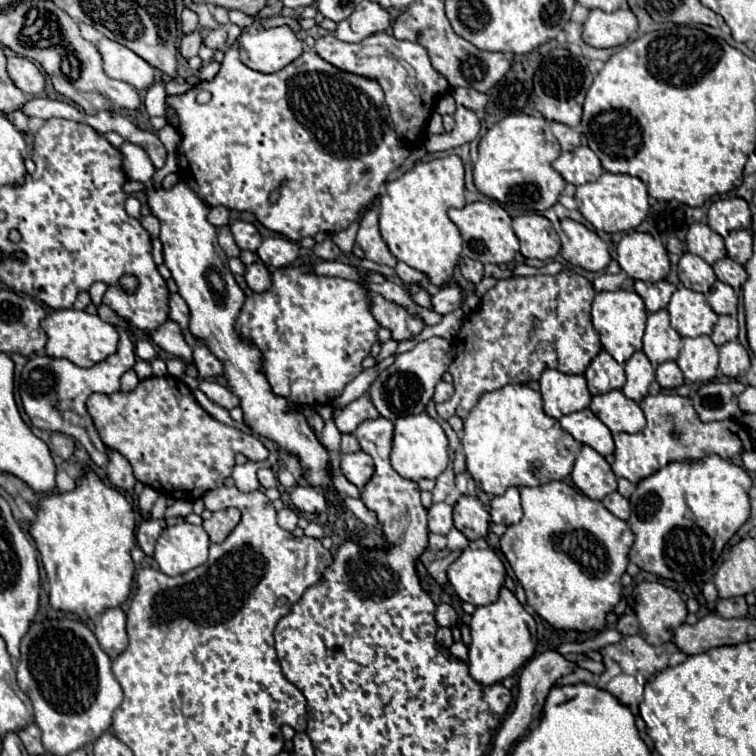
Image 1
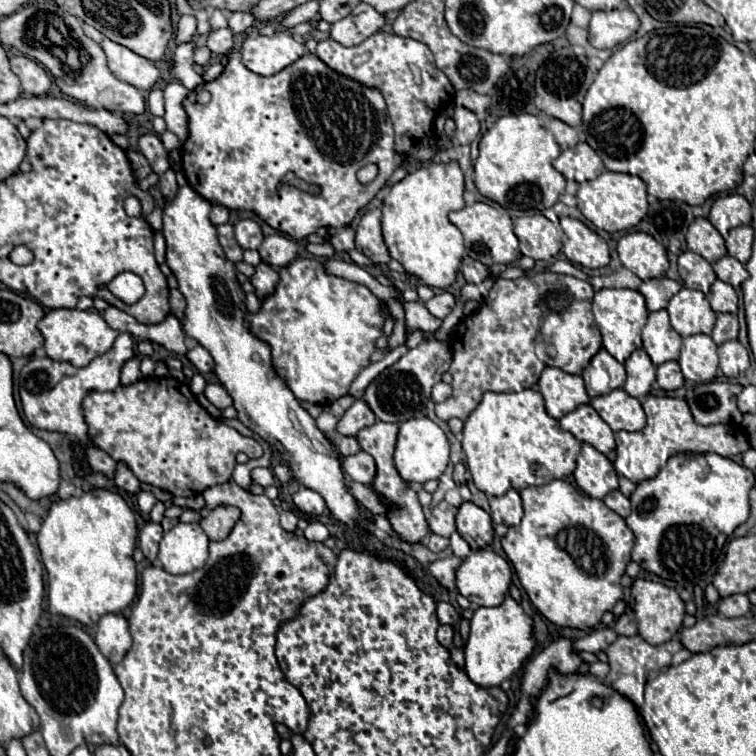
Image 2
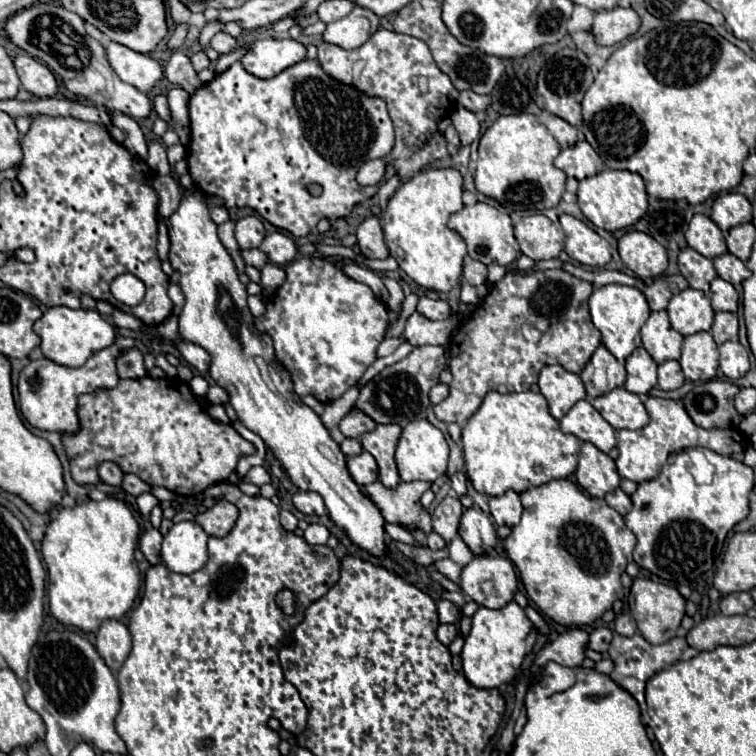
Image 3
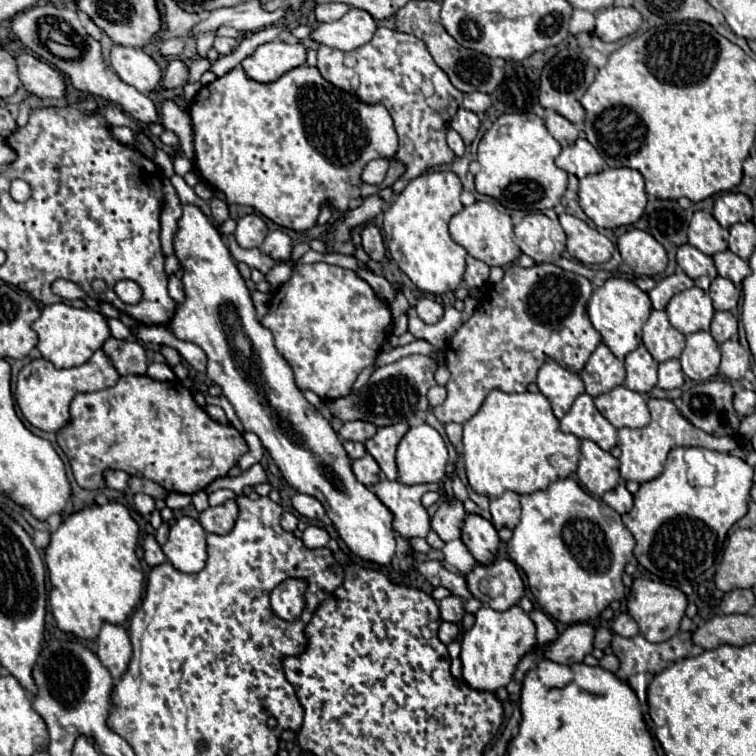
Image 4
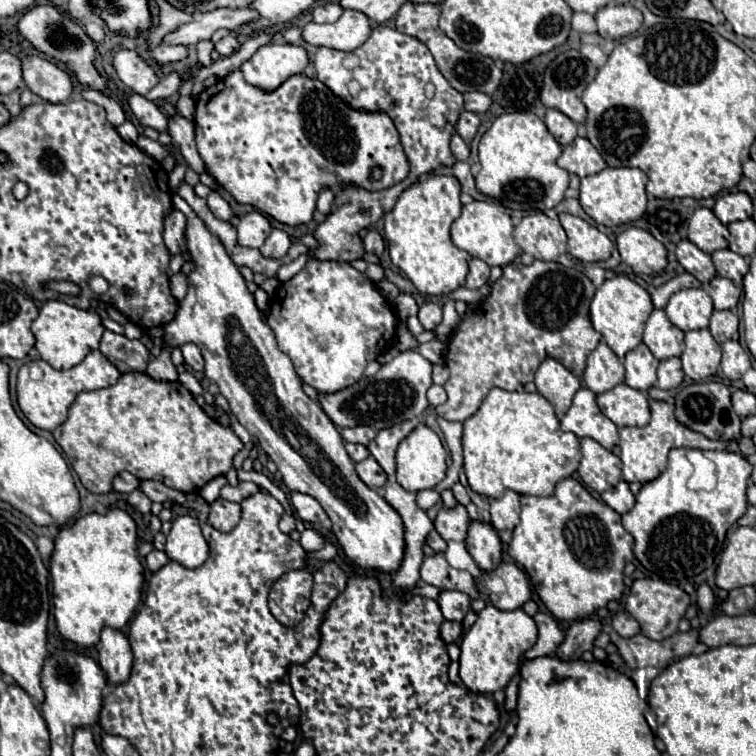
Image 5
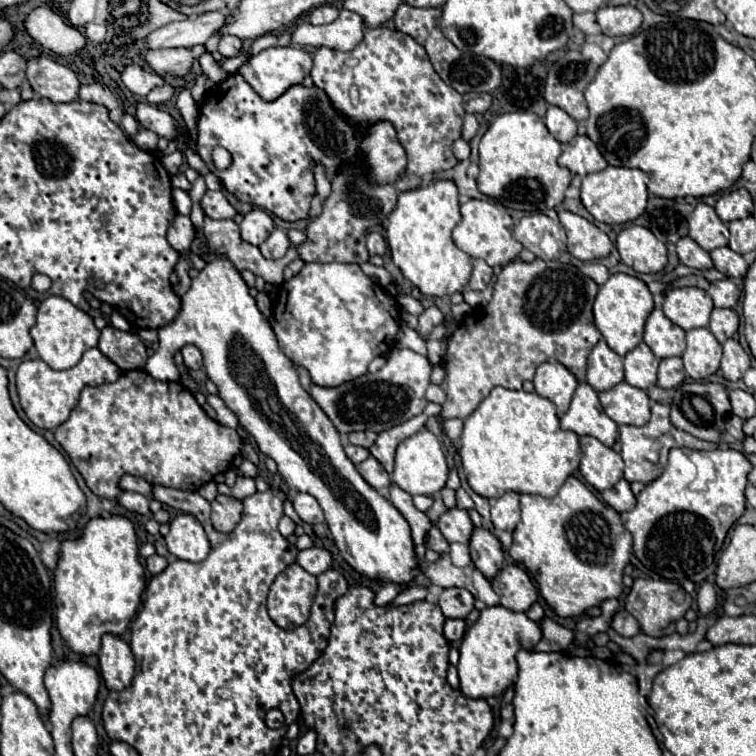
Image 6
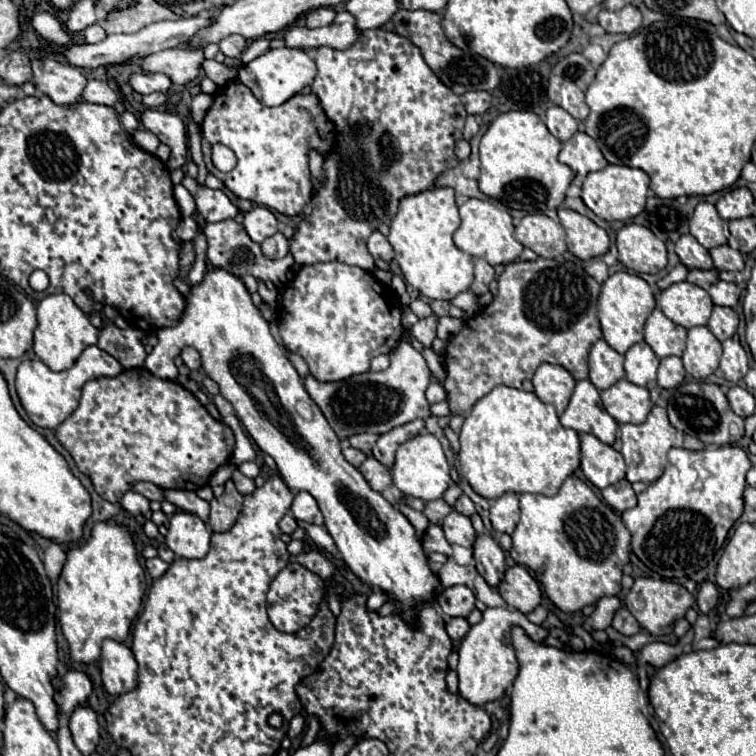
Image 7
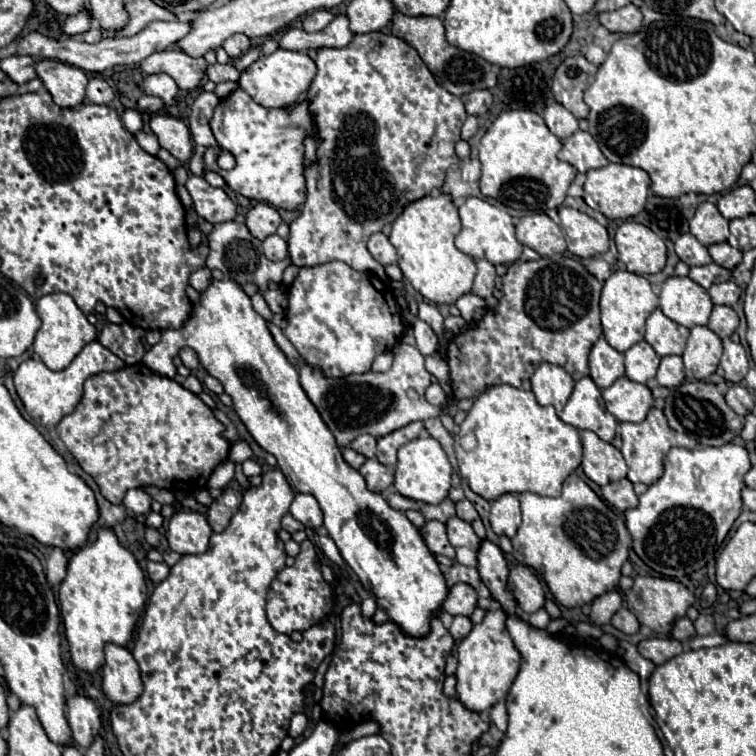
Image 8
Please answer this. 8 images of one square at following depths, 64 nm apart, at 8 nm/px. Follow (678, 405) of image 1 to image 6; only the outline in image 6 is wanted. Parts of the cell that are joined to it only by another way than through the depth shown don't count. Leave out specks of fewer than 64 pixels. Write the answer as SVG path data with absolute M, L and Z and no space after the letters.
M652 402L652 418L644 424L644 426L620 426L620 440L622 440L622 458L626 464L624 470L624 478L628 482L642 482L648 484L652 480L656 480L662 470L666 468L668 462L668 450L674 446L682 446L682 448L690 448L690 450L714 450L716 446L712 442L704 442L698 440L694 436L690 436L684 430L678 430L670 424L668 418L670 408L658 402Z

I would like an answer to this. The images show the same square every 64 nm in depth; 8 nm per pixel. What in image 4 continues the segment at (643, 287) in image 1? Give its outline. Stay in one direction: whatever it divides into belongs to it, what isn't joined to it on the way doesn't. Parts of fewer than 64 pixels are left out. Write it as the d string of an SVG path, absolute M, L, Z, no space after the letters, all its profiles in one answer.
M676 272L676 274L672 274L672 276L662 278L662 280L654 286L654 290L648 292L648 296L650 296L650 300L652 300L652 308L654 308L654 310L664 310L666 304L668 304L668 300L670 300L674 294L678 294L678 292L682 292L682 290L686 290L686 288L692 288L692 286L694 286L694 282L692 282L684 272Z

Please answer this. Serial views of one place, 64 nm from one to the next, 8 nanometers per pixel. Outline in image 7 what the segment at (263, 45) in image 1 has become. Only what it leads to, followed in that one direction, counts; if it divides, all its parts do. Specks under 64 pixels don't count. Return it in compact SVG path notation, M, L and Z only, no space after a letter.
M278 48L278 50L268 50L266 54L258 56L250 64L240 68L238 80L250 88L250 92L266 106L280 106L284 100L290 100L292 96L300 94L306 86L312 84L316 76L316 64L314 60L304 52L296 48Z

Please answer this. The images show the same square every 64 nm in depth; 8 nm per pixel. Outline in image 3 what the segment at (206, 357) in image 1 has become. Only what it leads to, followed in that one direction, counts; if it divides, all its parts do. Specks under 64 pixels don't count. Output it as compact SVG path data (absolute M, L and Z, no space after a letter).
M176 340L174 346L176 346L176 350L182 354L182 358L184 358L190 366L194 366L200 374L206 374L206 372L208 372L210 354L208 354L204 348L200 348L198 344L186 344L186 342L182 342L182 340Z

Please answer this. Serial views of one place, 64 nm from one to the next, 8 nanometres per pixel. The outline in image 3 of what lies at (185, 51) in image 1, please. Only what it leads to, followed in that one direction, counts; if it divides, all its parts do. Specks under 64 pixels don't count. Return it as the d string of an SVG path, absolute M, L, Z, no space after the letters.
M174 52L172 58L168 60L166 68L164 68L164 76L168 78L170 84L184 88L188 94L192 94L196 88L202 86L198 74L192 68L192 62L188 58L186 52Z

